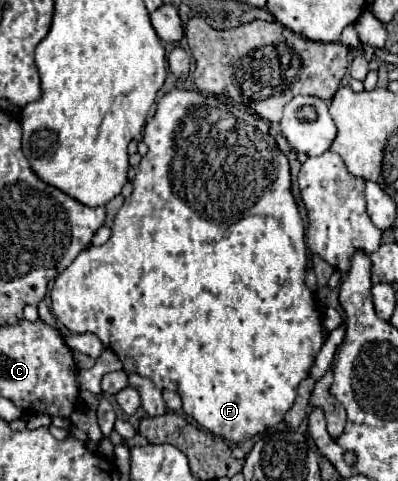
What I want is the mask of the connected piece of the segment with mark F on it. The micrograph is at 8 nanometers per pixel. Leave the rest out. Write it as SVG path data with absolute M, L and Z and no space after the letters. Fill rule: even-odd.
M173 88L169 90L157 104L157 110L155 110L155 116L153 120L145 126L143 130L143 142L147 144L147 154L141 158L141 164L137 166L137 176L133 180L133 194L123 202L121 210L117 212L115 216L115 222L111 226L111 238L103 244L103 246L91 246L87 250L83 250L73 262L71 266L57 276L55 284L53 284L53 290L51 290L51 310L55 314L55 318L71 332L75 334L83 334L83 332L91 332L95 336L99 336L99 340L105 344L105 348L109 348L113 354L117 354L117 358L123 362L123 370L125 372L137 372L145 378L149 378L159 390L167 388L167 390L175 390L181 400L183 400L183 412L191 418L197 420L197 424L201 424L205 430L213 432L215 436L221 436L225 440L231 440L235 444L263 432L265 428L269 426L275 426L277 422L283 420L283 416L287 414L287 410L293 406L293 400L297 396L297 386L299 382L309 374L309 368L313 366L313 360L315 360L315 354L321 350L325 338L327 338L327 332L323 330L321 326L321 314L319 310L315 308L315 300L313 300L313 292L305 286L305 266L307 266L307 246L305 246L305 228L303 228L303 220L301 220L301 214L299 214L299 206L295 202L295 196L291 192L291 170L289 170L289 162L287 162L287 156L277 148L277 142L275 138L269 134L269 122L247 112L247 110L241 110L237 106L231 106L231 104L225 104L221 102L217 96L207 96L205 92L195 92L195 90L179 90L179 88Z

